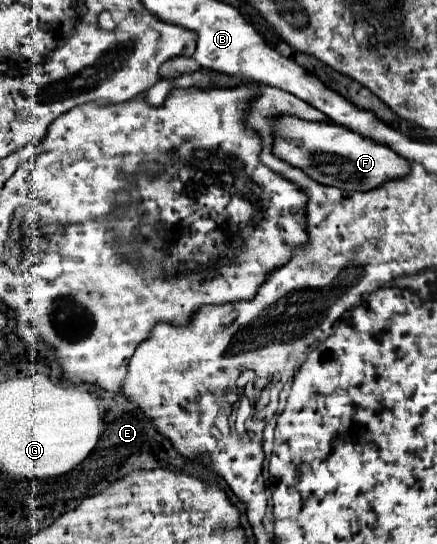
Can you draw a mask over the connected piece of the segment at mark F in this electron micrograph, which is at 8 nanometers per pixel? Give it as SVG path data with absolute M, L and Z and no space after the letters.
M278 117L274 131L276 157L288 161L294 167L300 167L322 185L332 185L344 191L368 191L380 187L380 183L402 179L410 173L408 161L404 161L392 149L368 141L366 137L340 125L310 123L296 117Z

